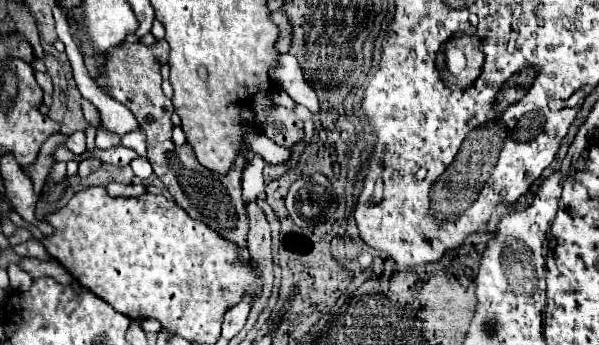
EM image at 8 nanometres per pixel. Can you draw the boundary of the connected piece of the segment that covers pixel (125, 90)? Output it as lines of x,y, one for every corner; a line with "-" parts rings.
157,40
153,46
137,44
121,44
113,52
107,54
103,66
95,76
95,82
101,90
105,90
111,98
127,106
139,122
139,132
147,138
147,158
153,166
155,176
165,184
173,200
195,220
205,222
221,234
221,238
237,244
241,262
247,264
247,232
249,232
249,214
247,204
241,192
241,176
245,168
245,154
239,152
231,170
227,174
217,174
205,166
201,166
195,158
195,152
189,144
177,146
173,144
171,130
171,100
161,90
161,66
169,60
167,40

